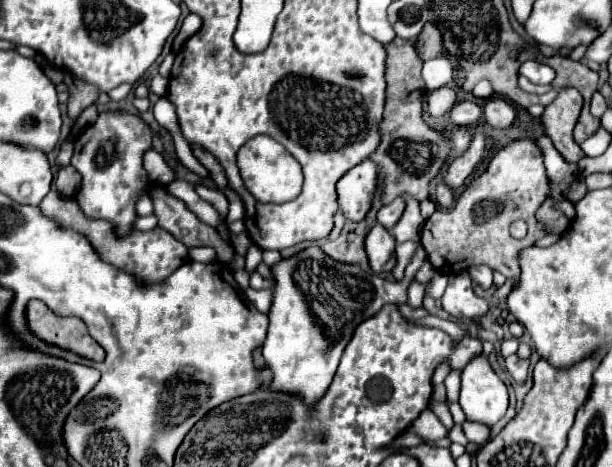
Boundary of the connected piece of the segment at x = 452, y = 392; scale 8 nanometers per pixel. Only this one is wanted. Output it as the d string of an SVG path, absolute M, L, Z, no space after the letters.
M453 371L447 375L445 379L445 387L447 387L447 401L453 403L459 399L459 381L461 381L461 371Z

